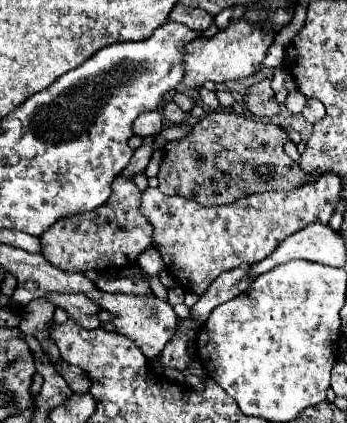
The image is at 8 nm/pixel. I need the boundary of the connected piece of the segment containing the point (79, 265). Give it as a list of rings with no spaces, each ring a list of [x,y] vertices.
[[[116,177],[108,203],[96,211],[60,219],[40,237],[42,255],[64,271],[84,273],[94,269],[108,275],[118,275],[122,269],[134,267],[138,255],[152,245],[152,225],[140,213],[140,195],[142,193],[134,181]]]

